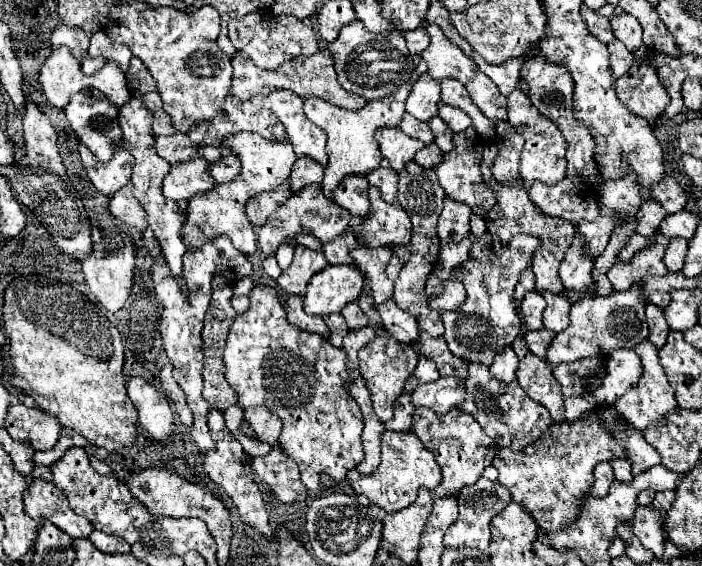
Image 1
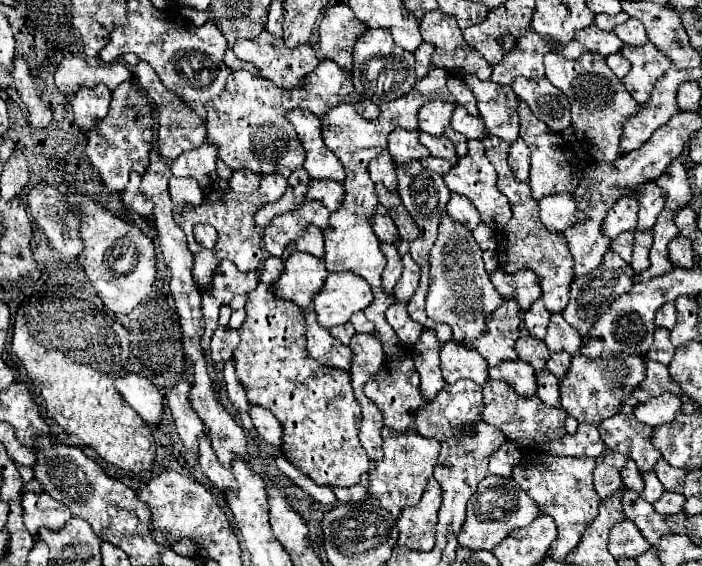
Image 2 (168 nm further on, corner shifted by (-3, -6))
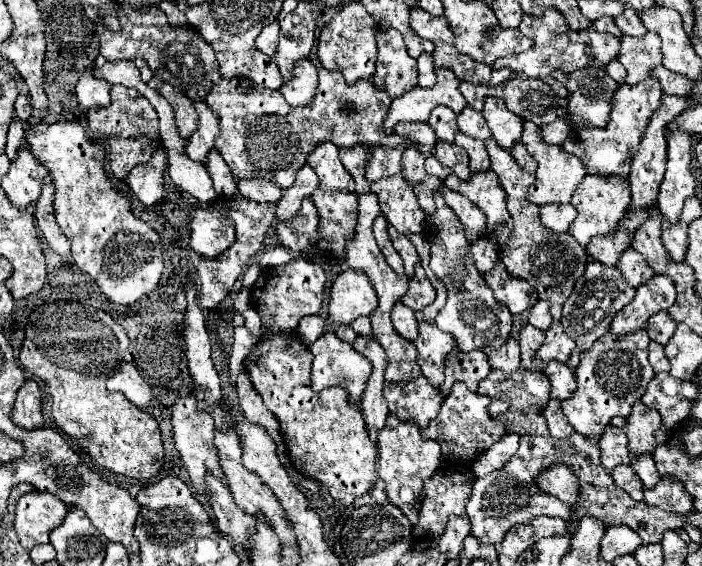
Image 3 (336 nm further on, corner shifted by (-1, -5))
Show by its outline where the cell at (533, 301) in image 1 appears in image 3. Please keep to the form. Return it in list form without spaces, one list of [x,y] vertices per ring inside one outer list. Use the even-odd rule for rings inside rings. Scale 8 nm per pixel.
[[[538,300],[532,310],[530,310],[530,324],[536,326],[538,330],[546,332],[552,324],[552,316],[550,316],[550,308],[548,308],[548,302],[542,302]]]

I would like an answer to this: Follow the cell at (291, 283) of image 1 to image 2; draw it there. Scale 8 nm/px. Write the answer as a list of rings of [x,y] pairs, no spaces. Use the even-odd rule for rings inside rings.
[[[296,251],[284,261],[282,279],[272,285],[272,291],[282,299],[294,301],[298,307],[308,307],[314,295],[322,289],[326,277],[328,271],[322,259]]]

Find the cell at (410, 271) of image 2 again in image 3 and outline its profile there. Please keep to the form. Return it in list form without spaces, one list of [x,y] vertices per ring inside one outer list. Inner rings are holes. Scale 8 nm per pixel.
[[[416,266],[416,274],[414,278],[410,280],[410,286],[408,286],[408,294],[402,298],[402,304],[412,308],[414,312],[422,310],[424,306],[432,304],[436,298],[436,290],[434,286],[430,284],[430,280],[426,278],[424,274],[424,268],[422,266]]]

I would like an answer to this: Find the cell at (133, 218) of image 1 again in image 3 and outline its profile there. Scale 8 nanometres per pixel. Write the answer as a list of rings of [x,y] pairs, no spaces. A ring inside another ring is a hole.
[[[158,148],[156,154],[146,164],[138,164],[126,178],[126,184],[132,188],[136,198],[152,206],[156,204],[164,194],[164,172],[166,172],[166,150]]]

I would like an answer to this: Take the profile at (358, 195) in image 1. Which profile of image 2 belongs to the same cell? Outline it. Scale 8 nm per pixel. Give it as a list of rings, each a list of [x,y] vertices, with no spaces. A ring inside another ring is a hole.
[[[380,203],[376,205],[376,215],[372,217],[370,223],[372,223],[372,229],[380,241],[384,241],[384,243],[396,243],[398,241],[396,227],[394,227],[388,211]]]

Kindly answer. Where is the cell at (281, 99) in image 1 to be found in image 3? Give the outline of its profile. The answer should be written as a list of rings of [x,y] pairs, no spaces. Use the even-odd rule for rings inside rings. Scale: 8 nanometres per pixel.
[[[322,142],[316,146],[312,154],[308,154],[308,164],[314,168],[320,180],[320,190],[346,190],[354,192],[354,182],[348,178],[348,172],[344,170],[340,158],[338,158],[338,146],[332,142]]]

